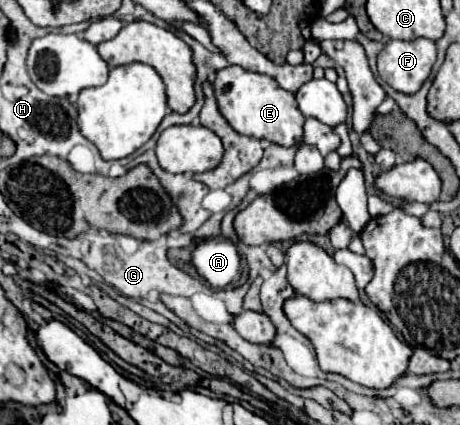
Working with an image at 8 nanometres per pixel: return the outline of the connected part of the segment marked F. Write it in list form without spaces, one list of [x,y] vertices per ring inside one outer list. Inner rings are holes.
[[[431,39],[389,41],[377,57],[379,77],[401,93],[417,93],[435,63],[435,43]]]

